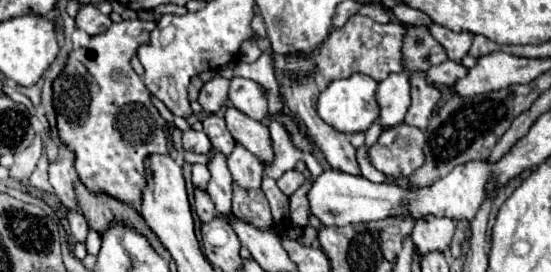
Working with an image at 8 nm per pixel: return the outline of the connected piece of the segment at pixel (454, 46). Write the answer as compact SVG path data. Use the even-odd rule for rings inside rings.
M432 24L430 32L444 46L448 60L452 60L452 62L462 62L462 58L468 54L468 50L472 46L472 34L470 32L452 32L452 30L442 28L438 24Z

